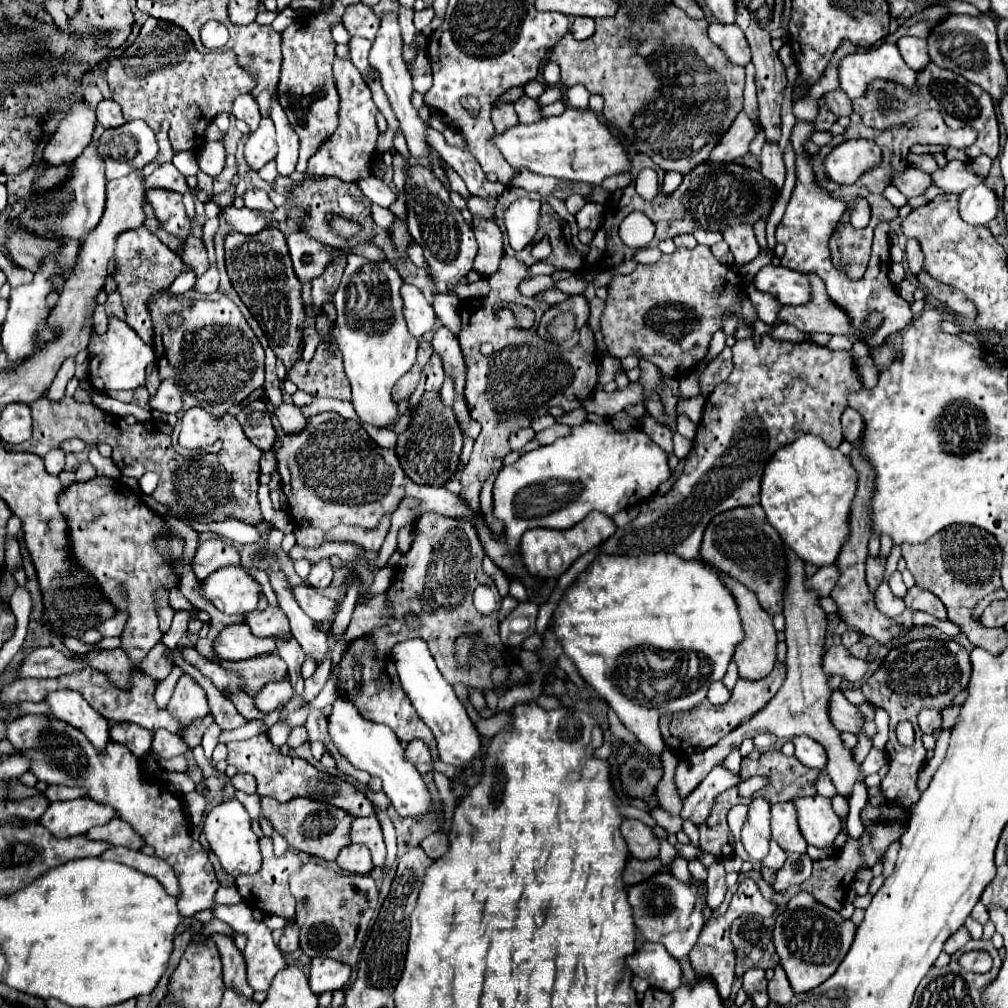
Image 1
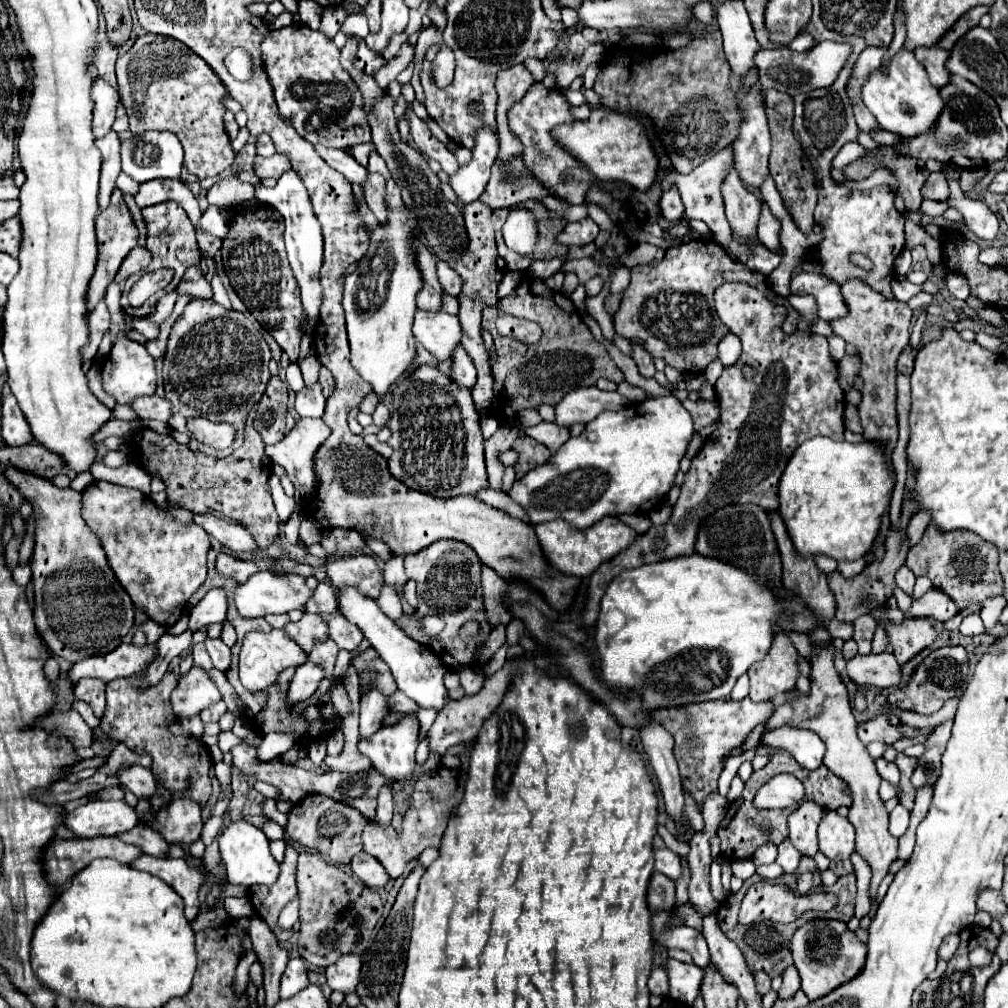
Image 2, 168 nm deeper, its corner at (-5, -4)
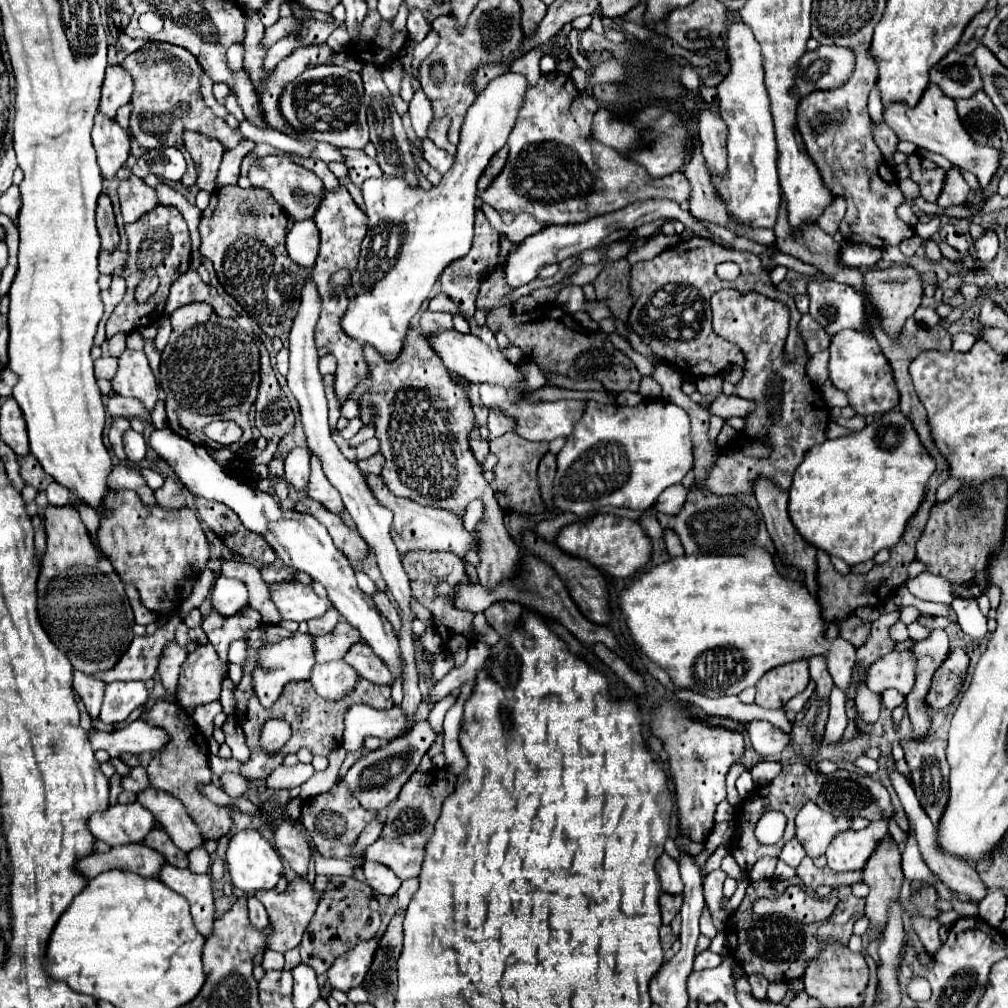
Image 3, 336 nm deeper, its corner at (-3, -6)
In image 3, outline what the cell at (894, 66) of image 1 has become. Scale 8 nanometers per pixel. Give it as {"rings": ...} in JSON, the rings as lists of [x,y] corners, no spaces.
{"rings":[[[930,83],[926,87],[926,91],[922,93],[920,101],[914,107],[910,107],[906,103],[890,103],[888,107],[884,107],[884,123],[888,123],[888,127],[898,135],[900,141],[910,141],[916,147],[924,147],[928,151],[940,153],[952,165],[958,165],[960,169],[974,173],[980,179],[982,189],[988,185],[988,181],[992,179],[992,175],[998,169],[1000,153],[992,147],[980,147],[978,143],[974,143],[970,139],[970,135],[964,131],[964,127],[956,115],[954,99],[946,97],[940,91],[940,87],[936,87],[934,83]]]}

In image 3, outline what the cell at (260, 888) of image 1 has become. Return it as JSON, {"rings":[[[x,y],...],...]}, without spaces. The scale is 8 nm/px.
{"rings":[[[292,879],[286,887],[286,891],[276,891],[276,889],[270,889],[270,891],[256,891],[254,893],[256,899],[262,901],[262,905],[266,907],[268,915],[270,915],[270,927],[272,927],[272,933],[268,935],[266,939],[266,947],[272,949],[272,951],[288,951],[288,949],[294,949],[300,939],[302,939],[302,933],[306,929],[306,925],[310,923],[314,911],[316,911],[316,903],[320,901],[320,895],[314,893],[312,885],[308,885],[306,879]]]}

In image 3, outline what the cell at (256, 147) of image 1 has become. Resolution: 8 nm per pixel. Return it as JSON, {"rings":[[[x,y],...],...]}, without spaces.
{"rings":[[[278,157],[276,163],[272,165],[254,165],[250,167],[248,171],[248,177],[252,181],[254,187],[262,187],[262,189],[268,189],[276,203],[288,211],[294,219],[306,219],[306,217],[312,217],[312,211],[316,211],[316,203],[320,203],[320,187],[322,187],[322,181],[308,169],[296,165],[294,161],[290,161],[288,157]]]}

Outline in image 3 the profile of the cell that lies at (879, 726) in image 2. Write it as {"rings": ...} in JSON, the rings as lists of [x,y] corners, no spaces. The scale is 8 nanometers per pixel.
{"rings":[[[902,739],[900,741],[906,761],[910,763],[912,773],[912,785],[916,791],[916,797],[920,799],[920,805],[936,823],[940,819],[940,811],[944,811],[944,801],[948,801],[948,761],[946,761],[946,741],[944,739],[932,739],[932,741],[916,741],[916,739]]]}

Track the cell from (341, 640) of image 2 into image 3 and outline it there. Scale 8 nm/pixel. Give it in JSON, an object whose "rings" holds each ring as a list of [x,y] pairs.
{"rings":[[[354,643],[346,655],[344,655],[344,661],[348,665],[352,665],[360,677],[372,681],[372,683],[378,683],[378,685],[390,685],[392,683],[392,677],[390,677],[390,671],[388,667],[382,663],[380,657],[376,657],[372,653],[372,649],[366,645],[366,643]]]}

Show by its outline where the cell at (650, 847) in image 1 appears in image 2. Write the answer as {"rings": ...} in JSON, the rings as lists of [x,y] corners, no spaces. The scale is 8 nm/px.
{"rings":[[[654,837],[654,855],[656,855],[656,871],[658,873],[670,877],[672,881],[680,879],[680,875],[682,875],[680,857],[676,853],[672,853],[660,837]]]}

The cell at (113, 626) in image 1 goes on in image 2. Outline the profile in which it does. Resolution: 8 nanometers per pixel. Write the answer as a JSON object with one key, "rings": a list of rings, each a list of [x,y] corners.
{"rings":[[[148,619],[144,625],[134,627],[134,629],[146,629],[148,643],[156,643],[156,641],[158,641],[158,637],[162,637],[162,633],[166,633],[166,627],[164,627],[164,625],[160,625],[160,623],[154,623],[152,619]]]}

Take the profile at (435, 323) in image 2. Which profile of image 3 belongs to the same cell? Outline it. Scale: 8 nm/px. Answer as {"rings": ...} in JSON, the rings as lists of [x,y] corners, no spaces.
{"rings":[[[442,329],[438,333],[432,333],[426,337],[428,343],[432,345],[432,349],[436,351],[436,355],[444,361],[446,369],[470,383],[494,383],[494,385],[502,385],[502,387],[514,387],[518,385],[522,389],[522,393],[526,393],[524,385],[522,385],[522,373],[518,369],[516,363],[510,363],[500,351],[492,351],[486,343],[482,343],[478,337],[474,337],[472,333],[464,335],[456,329]]]}

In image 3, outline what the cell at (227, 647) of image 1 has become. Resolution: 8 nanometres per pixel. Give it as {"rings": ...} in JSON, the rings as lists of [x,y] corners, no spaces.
{"rings":[[[296,631],[292,637],[282,639],[278,643],[266,643],[258,649],[258,661],[252,671],[252,689],[258,697],[258,701],[268,709],[276,703],[278,695],[282,693],[284,685],[290,681],[302,681],[308,679],[310,671],[314,665],[314,651],[312,651],[312,641],[310,635]]]}

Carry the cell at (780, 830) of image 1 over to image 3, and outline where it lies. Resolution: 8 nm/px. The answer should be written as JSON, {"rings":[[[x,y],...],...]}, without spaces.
{"rings":[[[806,803],[796,815],[796,839],[804,845],[808,857],[816,859],[824,855],[832,835],[850,829],[848,817],[834,817],[832,813],[820,809],[816,803]]]}

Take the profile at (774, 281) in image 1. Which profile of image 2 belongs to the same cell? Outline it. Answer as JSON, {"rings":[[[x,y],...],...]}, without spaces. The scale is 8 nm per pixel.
{"rings":[[[798,273],[792,283],[794,295],[812,295],[818,301],[820,319],[834,321],[838,317],[846,317],[846,301],[842,301],[840,285],[836,281],[830,281],[828,277],[820,273]]]}

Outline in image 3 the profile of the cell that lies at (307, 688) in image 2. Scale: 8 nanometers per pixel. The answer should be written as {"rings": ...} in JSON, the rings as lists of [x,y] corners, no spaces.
{"rings":[[[328,661],[314,665],[310,683],[324,699],[340,699],[354,689],[358,673],[344,661]]]}

